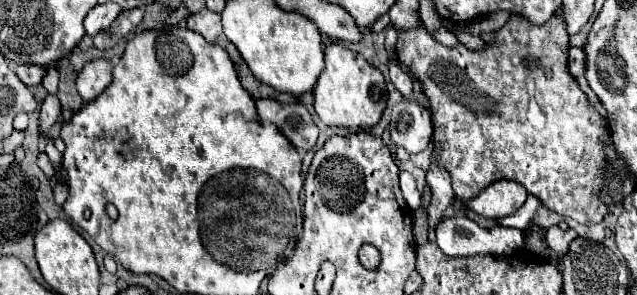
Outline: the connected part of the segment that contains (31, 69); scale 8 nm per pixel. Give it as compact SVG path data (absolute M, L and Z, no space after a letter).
M23 64L23 66L17 66L17 76L19 80L25 84L25 86L37 86L41 84L43 76L47 74L47 68L43 66L31 66L31 64Z

